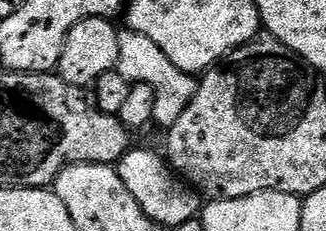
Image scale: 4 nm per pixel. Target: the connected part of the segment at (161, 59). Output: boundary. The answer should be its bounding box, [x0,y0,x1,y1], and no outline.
[116,29,198,129]

